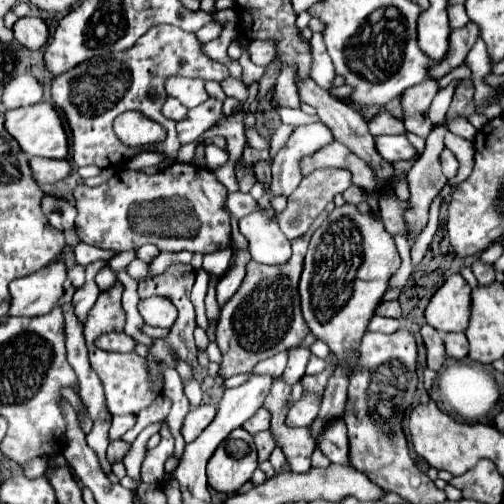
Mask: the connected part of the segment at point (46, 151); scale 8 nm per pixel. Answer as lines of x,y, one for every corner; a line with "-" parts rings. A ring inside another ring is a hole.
38,102
34,106
24,106
16,110
8,110
4,114
4,128
6,132
18,142
20,150
28,156
42,156
42,158
64,158
68,152
68,138
62,128
60,116
50,102

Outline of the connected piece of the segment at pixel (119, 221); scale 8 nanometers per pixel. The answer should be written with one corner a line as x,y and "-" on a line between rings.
176,162
174,166
168,166
152,176
134,170
120,170
108,182
96,188
80,184
74,190
74,198
78,210
76,232
82,242
98,248
124,252
130,248
140,248
142,244
154,244
160,252
190,250
200,254
212,254
230,246
230,212
224,206
228,192
224,184
218,182
212,170
198,168
194,164

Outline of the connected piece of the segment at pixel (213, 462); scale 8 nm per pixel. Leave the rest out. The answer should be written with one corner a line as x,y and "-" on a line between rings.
236,428
208,460
208,484
216,492
234,494
250,480
256,468
258,462
252,434
248,434
244,428

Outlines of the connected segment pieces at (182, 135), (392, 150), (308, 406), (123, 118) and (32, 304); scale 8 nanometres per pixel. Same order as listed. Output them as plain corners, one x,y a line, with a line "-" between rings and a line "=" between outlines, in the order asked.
206,100
202,106
192,108
188,112
186,122
178,122
178,138
182,144
196,142
206,130
210,130
216,122
224,118
222,102
218,100
=
378,136
376,138
376,148
378,148
380,156
388,162
410,160
418,154
416,148
408,142
406,136
=
302,394
302,400
288,412
286,424
288,426
310,426
318,414
320,398
314,394
=
136,110
120,114
114,120
114,132
126,146
132,148
160,144
166,140
166,128
158,126
158,122
152,122
148,116
=
64,254
46,268
18,278
10,284
12,306
10,316
42,316
50,312
62,296
62,284
66,280

